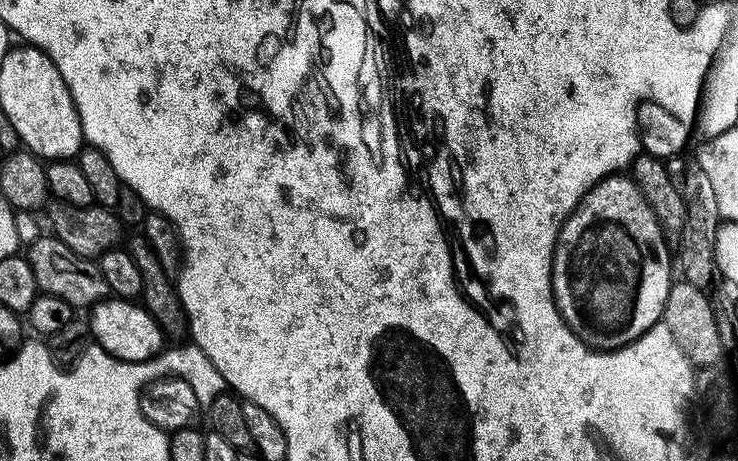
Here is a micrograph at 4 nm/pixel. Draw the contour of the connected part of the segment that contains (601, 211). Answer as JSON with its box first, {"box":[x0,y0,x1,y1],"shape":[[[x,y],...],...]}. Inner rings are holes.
{"box":[552,175,674,352],"shape":[[[627,175],[610,176],[607,180],[601,180],[600,183],[590,190],[590,194],[584,196],[584,201],[580,203],[573,211],[572,216],[564,224],[564,229],[558,233],[556,245],[556,262],[552,266],[552,292],[556,295],[556,305],[562,314],[565,324],[574,330],[574,334],[589,348],[595,348],[602,352],[617,352],[620,348],[630,346],[638,342],[650,330],[654,330],[656,324],[661,323],[664,318],[664,311],[667,310],[667,298],[674,285],[672,278],[672,268],[674,272],[674,256],[670,251],[668,240],[663,232],[663,226],[660,219],[655,216],[652,204],[644,197],[642,188],[639,187],[635,179]]]}

